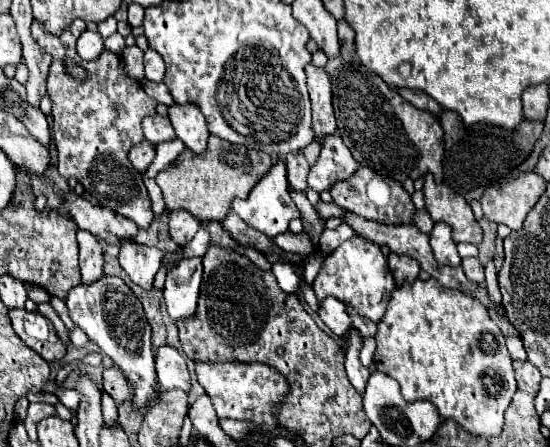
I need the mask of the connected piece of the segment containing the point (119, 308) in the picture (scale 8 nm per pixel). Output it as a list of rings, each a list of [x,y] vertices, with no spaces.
[[[103,276],[95,284],[75,286],[65,302],[73,322],[115,362],[115,366],[127,378],[133,410],[143,412],[151,408],[159,398],[155,356],[151,350],[151,326],[145,318],[141,302],[135,298],[129,286],[117,276]]]

